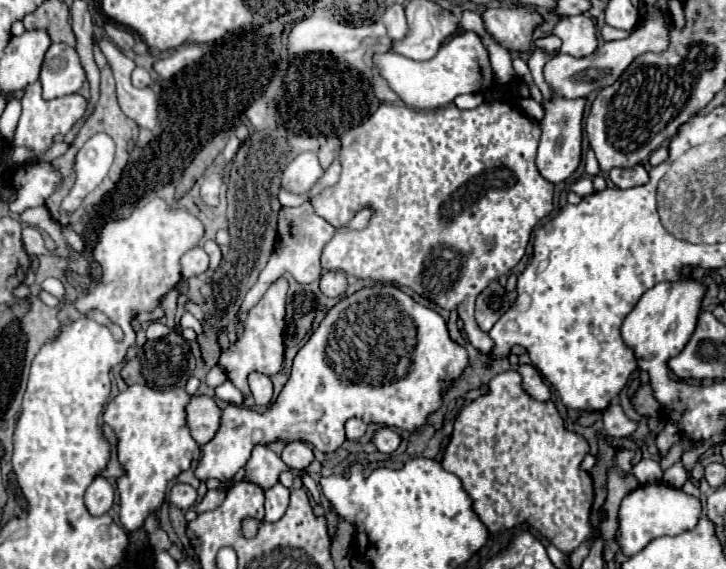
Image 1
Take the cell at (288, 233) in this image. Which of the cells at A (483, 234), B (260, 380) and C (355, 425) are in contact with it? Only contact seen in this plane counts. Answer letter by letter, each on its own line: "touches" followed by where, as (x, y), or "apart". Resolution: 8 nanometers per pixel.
A: touches (332, 234)
B: apart
C: apart

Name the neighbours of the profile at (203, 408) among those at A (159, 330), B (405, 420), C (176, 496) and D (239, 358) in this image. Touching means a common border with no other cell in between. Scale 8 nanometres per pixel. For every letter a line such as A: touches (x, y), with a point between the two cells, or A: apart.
A: apart
B: touches (216, 432)
C: apart
D: apart

